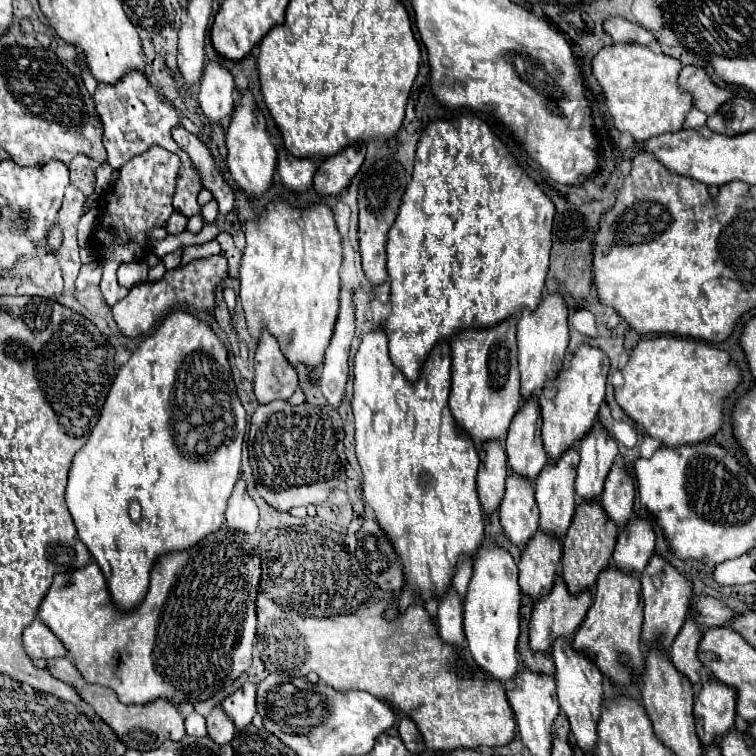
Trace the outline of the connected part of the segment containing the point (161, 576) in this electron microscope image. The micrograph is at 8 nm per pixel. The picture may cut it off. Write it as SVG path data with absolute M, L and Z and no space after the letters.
M224 526L222 530L218 530L218 534L214 534L214 538L206 538L206 542L202 546L196 546L194 550L190 550L186 554L172 554L170 558L160 558L158 566L154 566L154 570L152 570L152 580L150 580L150 590L146 594L146 600L142 602L142 606L138 606L138 610L132 610L128 614L122 614L116 610L116 606L110 600L106 580L104 580L98 564L90 562L88 566L84 566L80 570L54 576L52 586L38 608L38 618L54 632L54 636L58 640L62 640L62 644L68 650L68 656L70 656L72 664L76 666L76 670L80 672L80 676L88 684L112 688L118 694L122 704L138 704L140 706L146 702L154 702L156 698L166 698L174 706L180 706L184 702L190 702L190 704L204 702L204 700L212 698L214 694L218 694L220 690L224 690L226 686L230 686L238 676L248 672L248 668L252 664L252 652L254 652L254 644L256 644L254 598L256 598L256 590L258 590L258 580L260 580L260 558L254 554L256 544L258 544L258 536L238 538L238 534L226 534L226 526Z

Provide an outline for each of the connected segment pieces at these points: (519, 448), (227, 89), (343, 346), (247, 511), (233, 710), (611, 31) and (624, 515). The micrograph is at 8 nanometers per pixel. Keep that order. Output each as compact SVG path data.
M524 402L518 418L514 418L510 436L506 438L508 466L510 470L514 470L514 474L536 480L542 468L548 464L540 432L542 416L538 410L538 402Z
M220 58L206 64L198 88L198 102L206 120L222 126L226 132L234 114L234 80L226 66L222 66Z
M342 288L340 298L340 314L334 328L334 338L330 350L326 350L326 362L322 368L320 388L324 398L336 408L342 400L344 386L348 380L348 350L354 336L354 302L346 288Z
M242 478L236 482L234 492L230 496L226 510L226 524L230 532L238 534L254 534L258 530L258 508L248 496Z
M244 684L244 688L240 688L222 702L222 710L238 730L246 728L256 714L256 686Z
M610 16L604 20L604 32L614 40L614 42L622 42L622 44L642 44L642 46L652 46L654 44L654 36L640 28L638 24L628 22L626 18L620 16Z
M614 464L610 470L610 478L606 478L606 486L602 492L602 508L608 518L622 530L632 520L632 502L634 502L634 484L624 466Z

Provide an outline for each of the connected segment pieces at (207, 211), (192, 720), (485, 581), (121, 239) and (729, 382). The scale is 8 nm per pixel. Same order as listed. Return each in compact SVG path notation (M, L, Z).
M212 200L212 202L208 202L208 204L202 208L204 224L214 224L214 222L216 222L216 216L218 216L218 204L216 204L216 200Z
M200 714L186 716L186 732L192 736L206 736L206 720Z
M486 540L484 546L474 556L472 568L474 574L468 584L464 606L464 632L468 650L478 670L482 670L484 674L492 676L498 682L514 680L518 672L516 642L520 636L520 602L522 602L522 592L518 586L518 566L504 548L494 546Z
M152 146L144 154L134 156L126 166L122 166L116 186L110 192L102 194L98 200L98 234L94 236L94 254L102 264L104 274L100 282L102 296L108 306L114 306L118 300L128 296L128 290L118 284L116 272L122 264L142 262L148 254L148 232L152 228L166 226L166 220L174 214L172 198L176 194L176 180L180 174L182 162L176 154Z
M676 336L640 340L620 372L624 384L616 388L616 402L648 436L668 448L712 438L722 426L722 400L740 382L740 370L730 364L728 352Z

